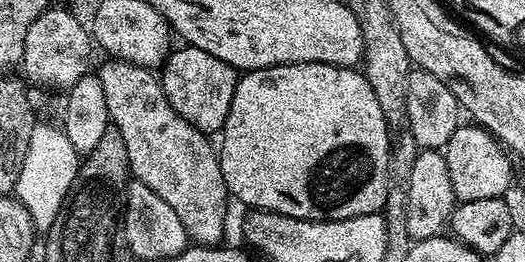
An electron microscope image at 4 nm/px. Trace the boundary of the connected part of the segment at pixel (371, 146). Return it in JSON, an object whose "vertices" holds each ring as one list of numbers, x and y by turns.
{"vertices":[[290,63,275,65,269,69,254,69,245,72,236,82,234,99,230,103,230,115,226,115,226,123,222,130,220,145,218,141,218,156,222,167,222,179,226,183,229,194,236,197,252,211,265,213,281,213,303,221,337,221,350,219,358,215,379,213,386,203,388,190,388,164,390,163,390,143,386,119,382,119,382,107,378,107,378,98,370,91,370,83,364,78,363,72,355,68,343,69,337,65,326,63]]}

